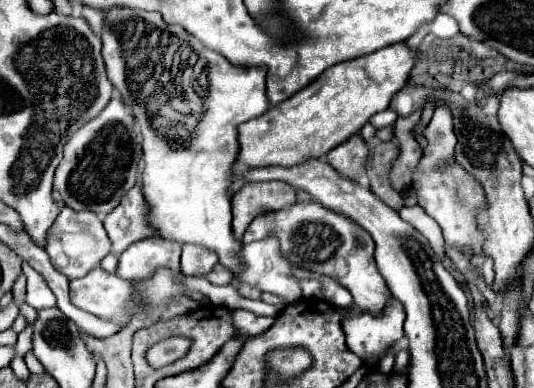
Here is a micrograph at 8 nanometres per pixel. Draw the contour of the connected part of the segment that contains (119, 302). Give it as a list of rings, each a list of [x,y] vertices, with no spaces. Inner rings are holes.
[[[94,268],[84,278],[70,280],[70,302],[104,320],[126,324],[134,314],[128,310],[132,298],[132,284],[116,274],[104,272],[102,268]]]

